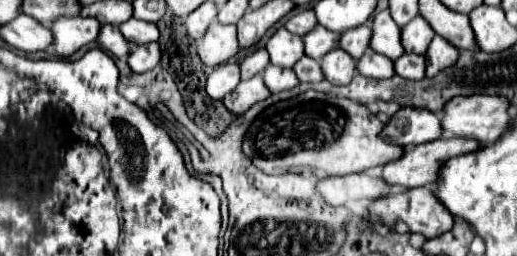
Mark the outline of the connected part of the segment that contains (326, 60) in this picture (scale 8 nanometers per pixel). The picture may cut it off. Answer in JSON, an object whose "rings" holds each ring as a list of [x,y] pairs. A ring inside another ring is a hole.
{"rings":[[[334,48],[320,60],[324,78],[330,84],[348,84],[352,80],[356,62],[352,56],[348,56],[342,48]]]}

